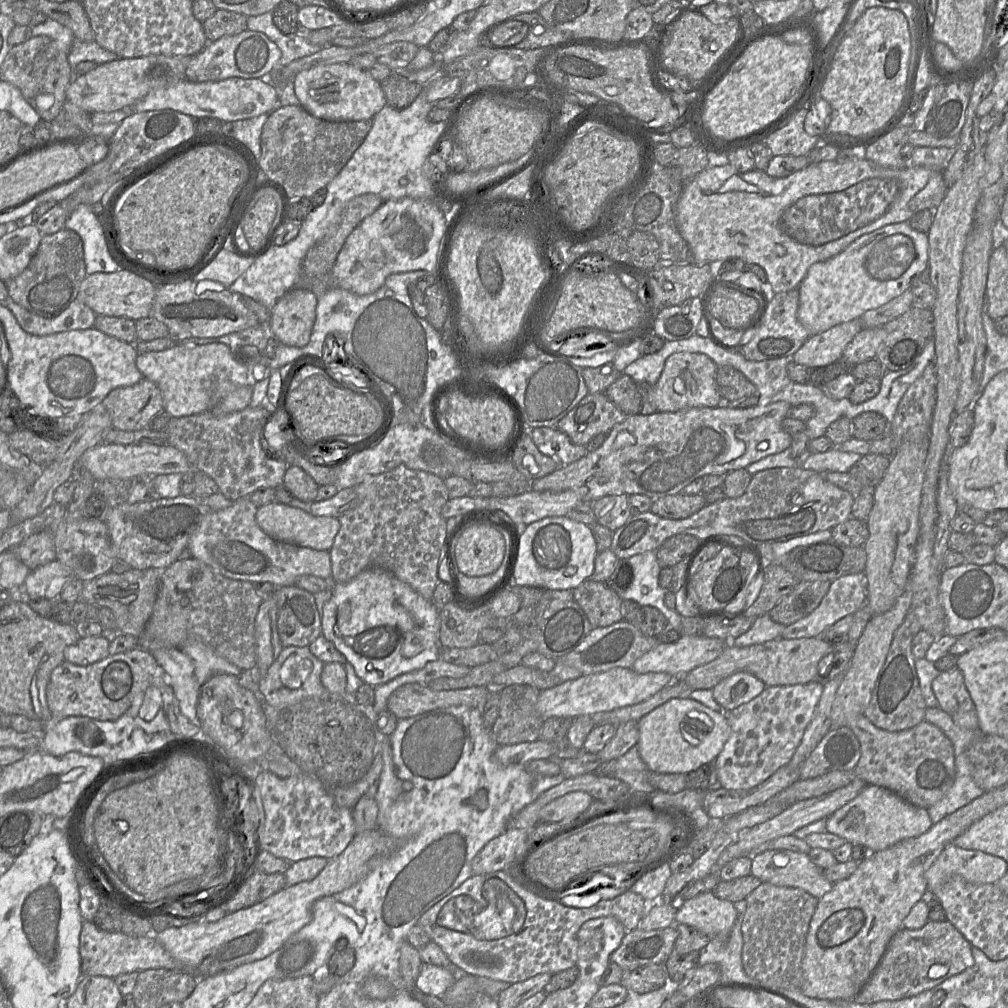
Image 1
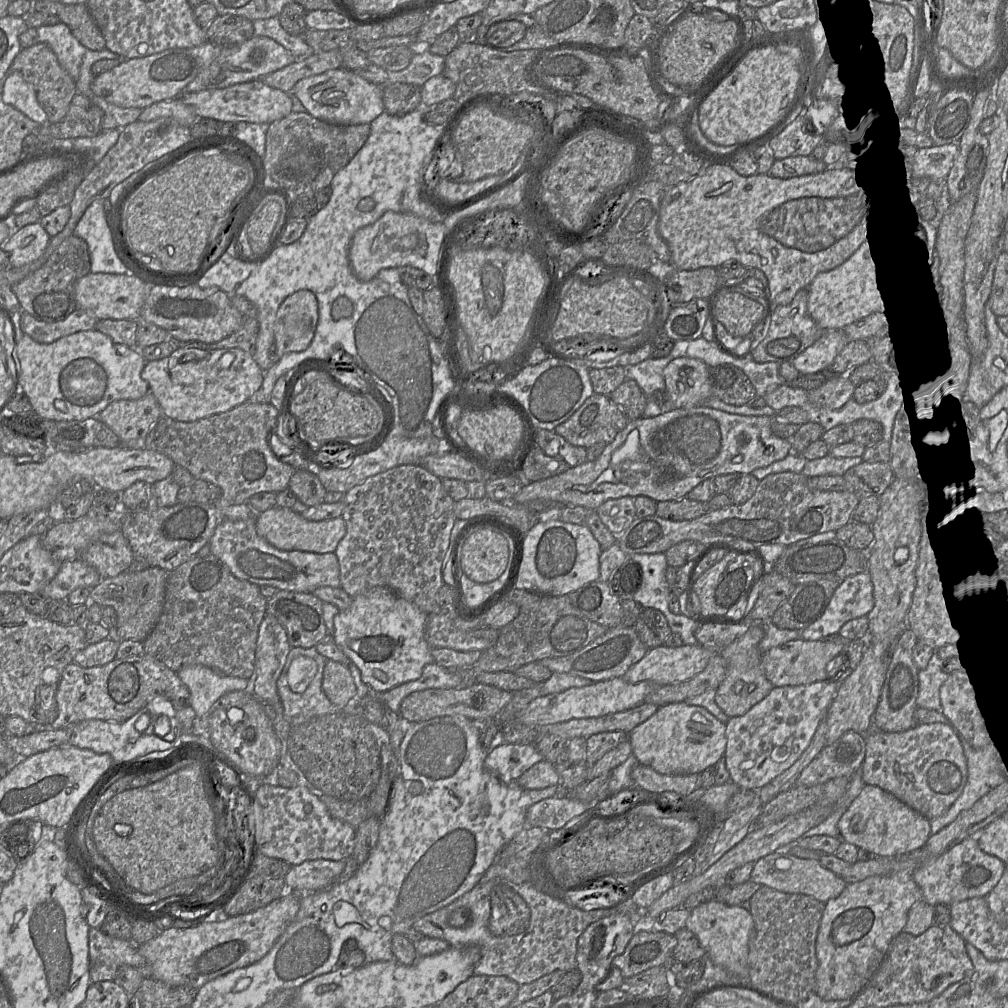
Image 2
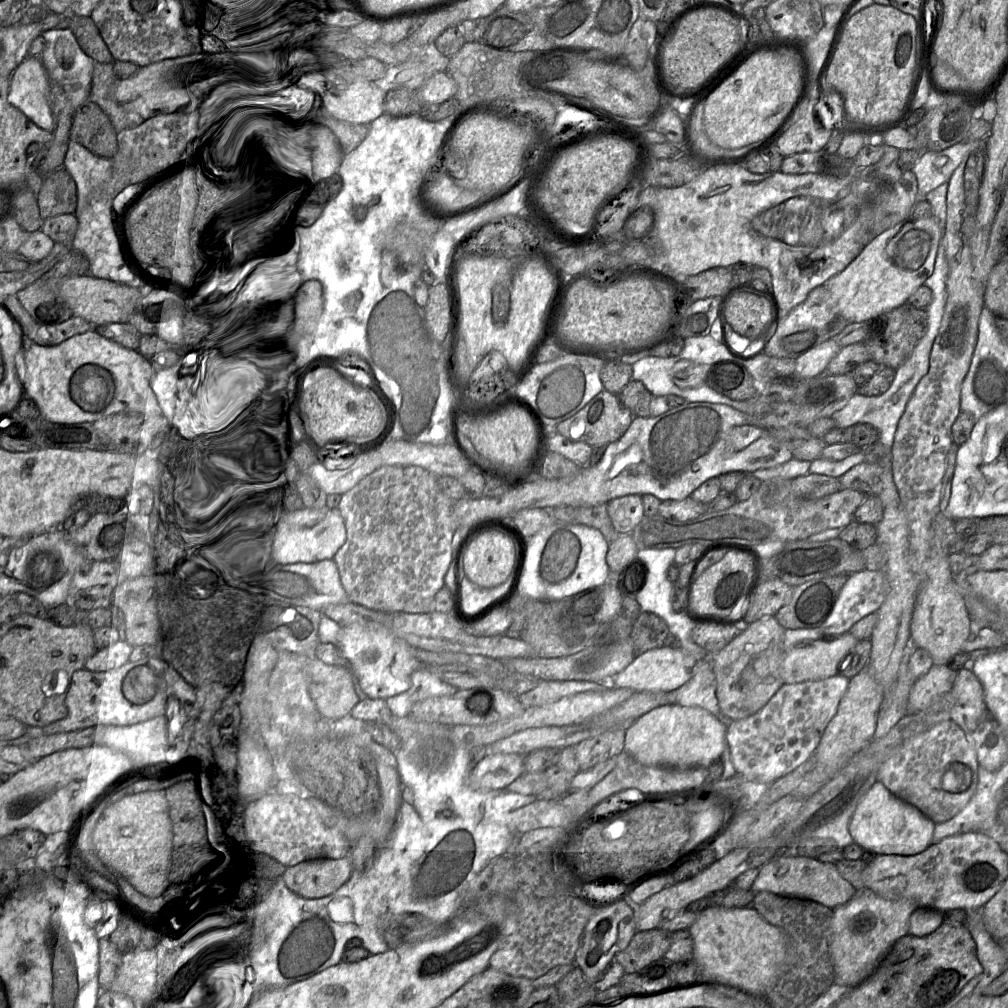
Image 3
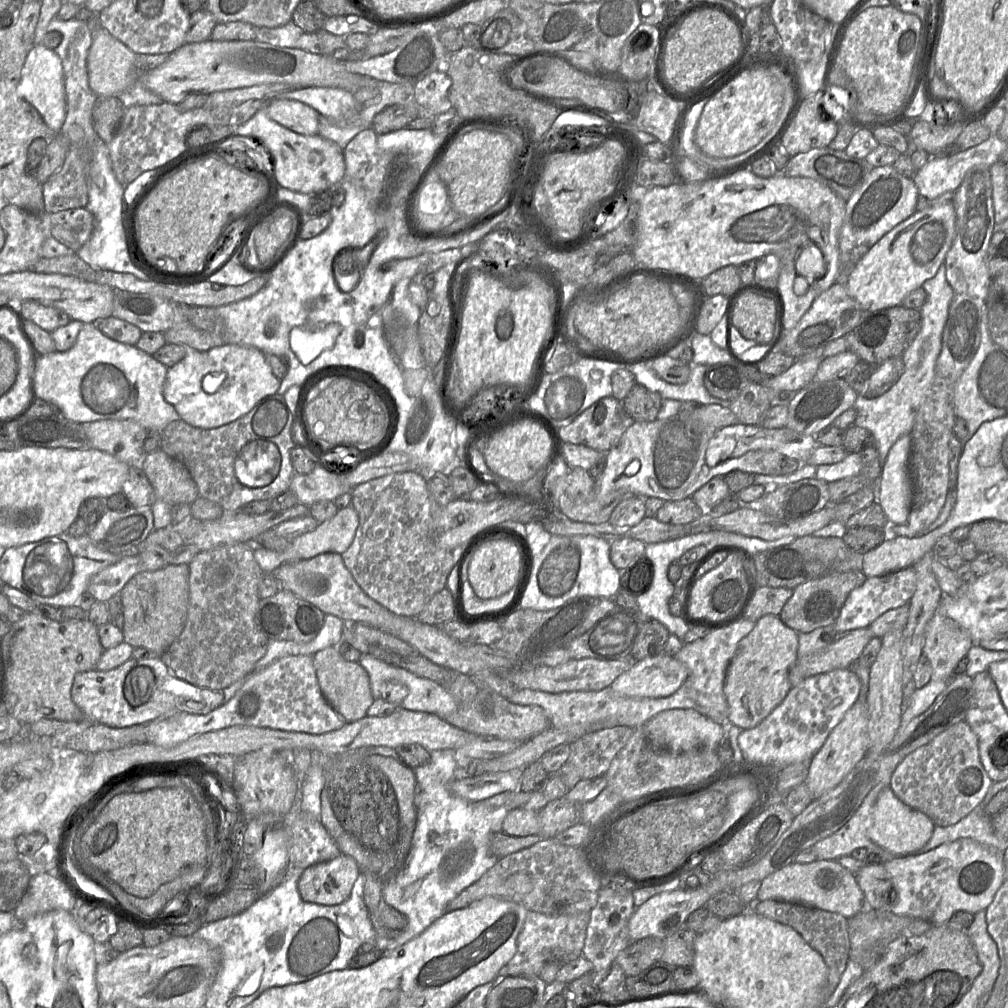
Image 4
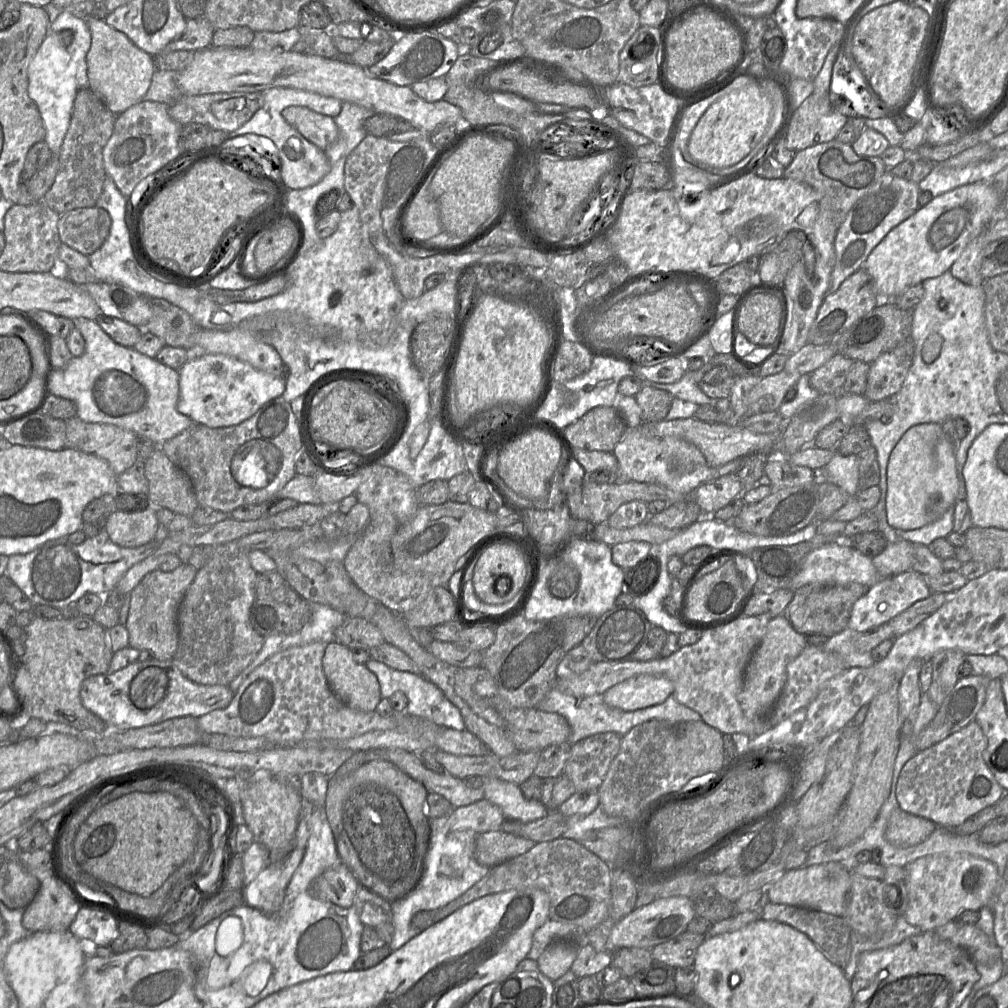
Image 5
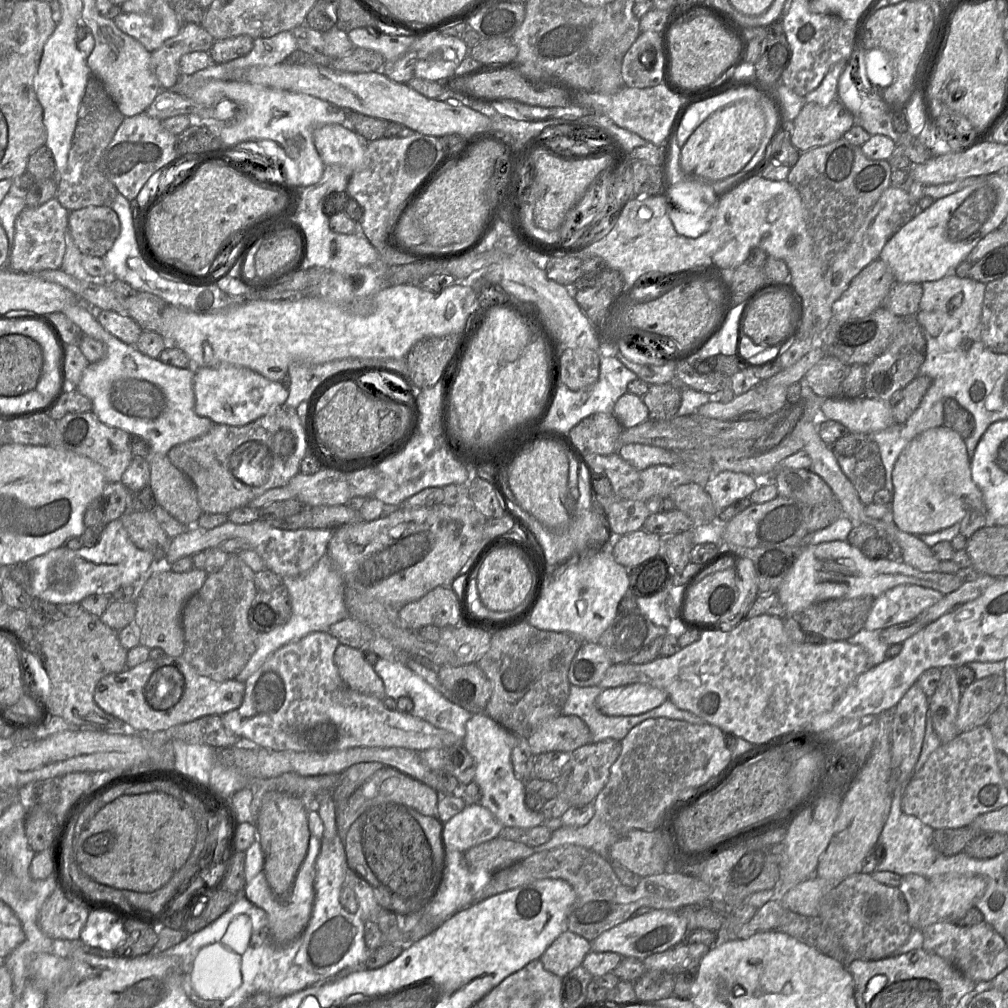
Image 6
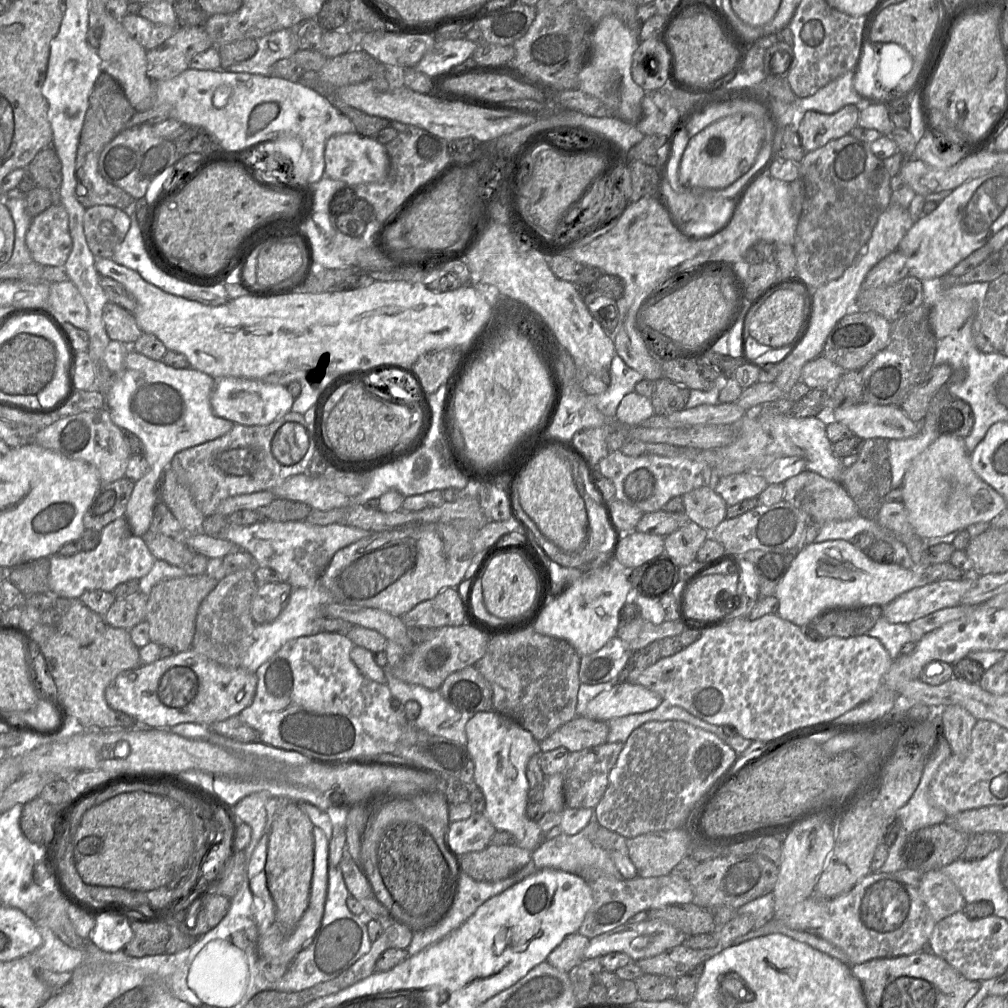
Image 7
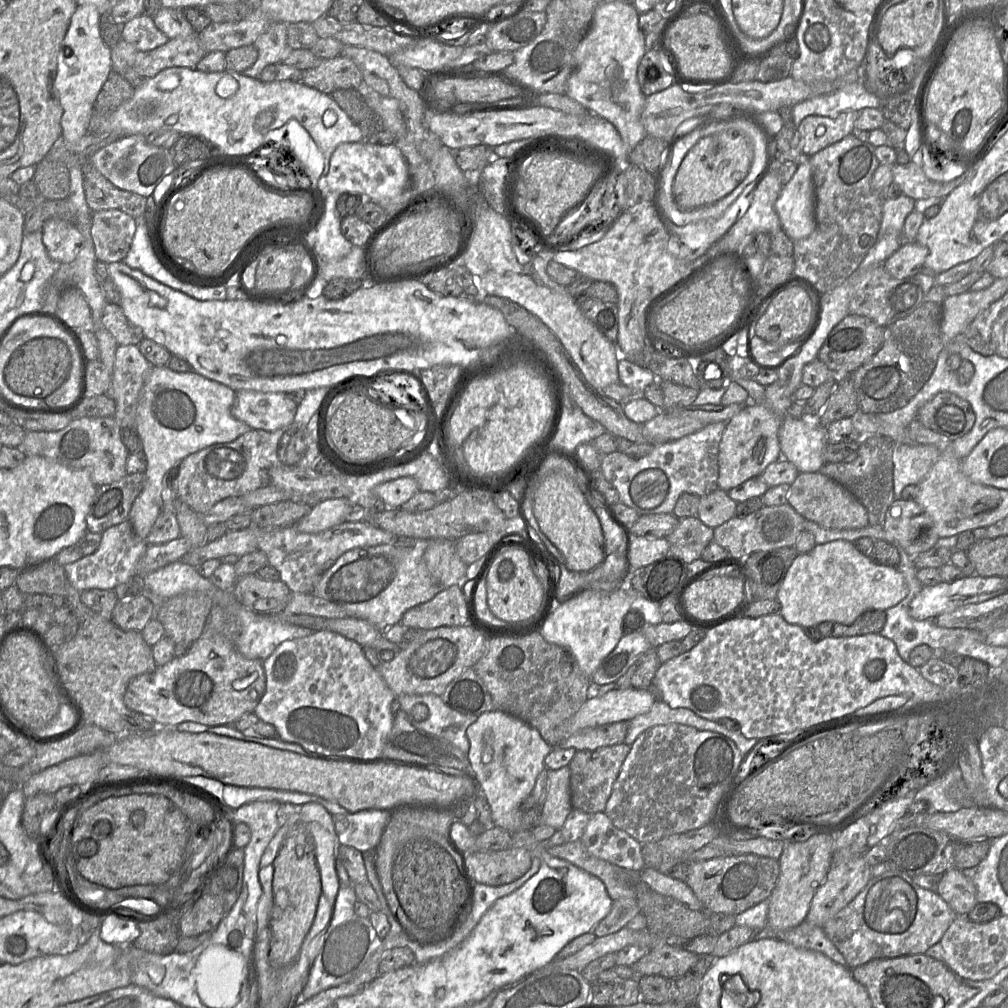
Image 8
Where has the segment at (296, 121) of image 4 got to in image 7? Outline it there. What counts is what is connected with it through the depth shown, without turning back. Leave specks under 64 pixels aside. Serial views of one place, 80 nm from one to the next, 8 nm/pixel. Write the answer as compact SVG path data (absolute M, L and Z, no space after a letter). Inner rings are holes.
M356 133L331 136L325 145L325 176L342 181L349 187L383 182L389 171L389 157L385 145Z

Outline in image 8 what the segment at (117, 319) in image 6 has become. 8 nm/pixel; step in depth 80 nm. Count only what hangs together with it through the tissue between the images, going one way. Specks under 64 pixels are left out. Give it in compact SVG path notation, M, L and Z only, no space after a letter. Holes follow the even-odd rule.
M107 302L102 313L103 327L118 345L139 345L144 338L141 329L131 323L119 304Z

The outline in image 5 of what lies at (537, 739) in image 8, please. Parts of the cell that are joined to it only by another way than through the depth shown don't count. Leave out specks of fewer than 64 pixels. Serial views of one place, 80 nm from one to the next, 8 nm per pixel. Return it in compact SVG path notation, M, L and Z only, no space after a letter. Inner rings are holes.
M496 777L484 778L484 798L502 810L505 819L523 824L540 819L547 814L547 807L540 800L528 800L519 785Z

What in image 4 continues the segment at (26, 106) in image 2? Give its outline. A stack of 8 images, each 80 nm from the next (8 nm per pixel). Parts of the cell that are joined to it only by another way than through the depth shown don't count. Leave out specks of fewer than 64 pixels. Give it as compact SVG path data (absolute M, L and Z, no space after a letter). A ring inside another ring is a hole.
M42 44L34 45L29 51L21 71L17 94L36 108L46 125L56 134L62 129L66 119L66 95L61 59Z

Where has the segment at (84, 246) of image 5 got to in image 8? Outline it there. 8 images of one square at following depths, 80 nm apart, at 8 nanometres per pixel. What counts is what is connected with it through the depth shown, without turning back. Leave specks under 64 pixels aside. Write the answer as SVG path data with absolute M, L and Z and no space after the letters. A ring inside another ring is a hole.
M121 210L93 212L91 237L97 259L106 263L123 261L129 252L135 231L136 220Z

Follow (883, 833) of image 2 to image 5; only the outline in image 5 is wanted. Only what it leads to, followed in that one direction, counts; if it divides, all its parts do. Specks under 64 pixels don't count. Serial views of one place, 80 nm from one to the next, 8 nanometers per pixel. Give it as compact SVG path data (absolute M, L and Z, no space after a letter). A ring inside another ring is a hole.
M897 806L889 817L885 838L894 846L910 847L923 842L936 826L931 820L908 813Z

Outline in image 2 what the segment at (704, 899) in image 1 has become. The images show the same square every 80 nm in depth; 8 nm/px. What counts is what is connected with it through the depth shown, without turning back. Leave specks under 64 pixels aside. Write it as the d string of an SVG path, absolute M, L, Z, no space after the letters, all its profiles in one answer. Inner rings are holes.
M713 899L691 910L686 927L696 935L707 956L715 964L741 978L737 981L751 984L748 955L754 921L749 910Z

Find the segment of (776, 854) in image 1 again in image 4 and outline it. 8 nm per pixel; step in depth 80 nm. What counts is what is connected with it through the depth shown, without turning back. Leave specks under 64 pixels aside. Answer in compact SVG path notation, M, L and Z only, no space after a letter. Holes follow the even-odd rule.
M815 860L806 864L794 861L761 881L757 899L802 904L838 913L847 919L855 916L865 907L864 895L855 874L839 864L837 860Z

